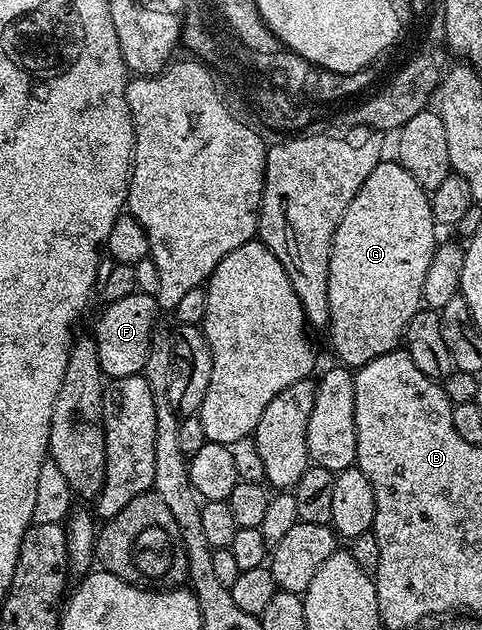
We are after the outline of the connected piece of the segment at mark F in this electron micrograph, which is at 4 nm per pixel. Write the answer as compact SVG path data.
M136 293L121 297L121 301L116 303L106 304L102 309L103 316L95 327L95 351L99 354L98 370L102 371L108 380L140 374L149 353L151 330L157 322L155 296Z

